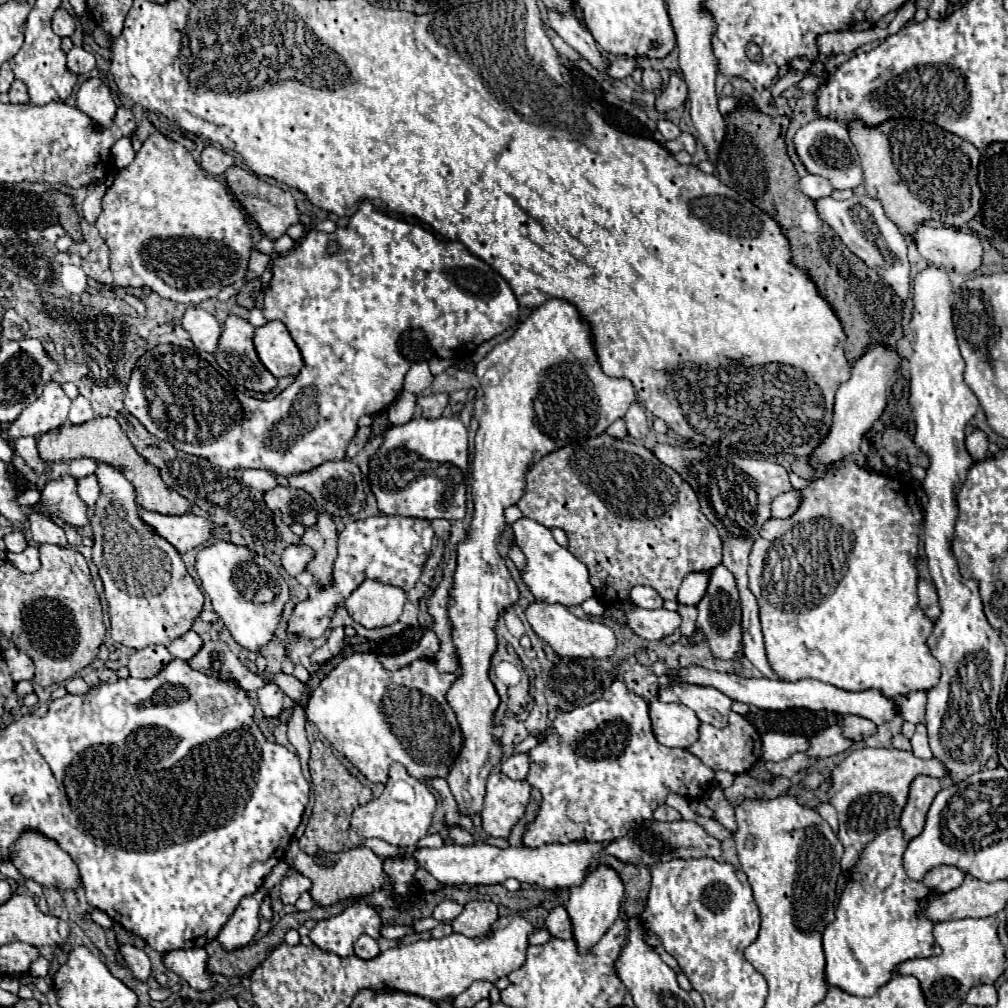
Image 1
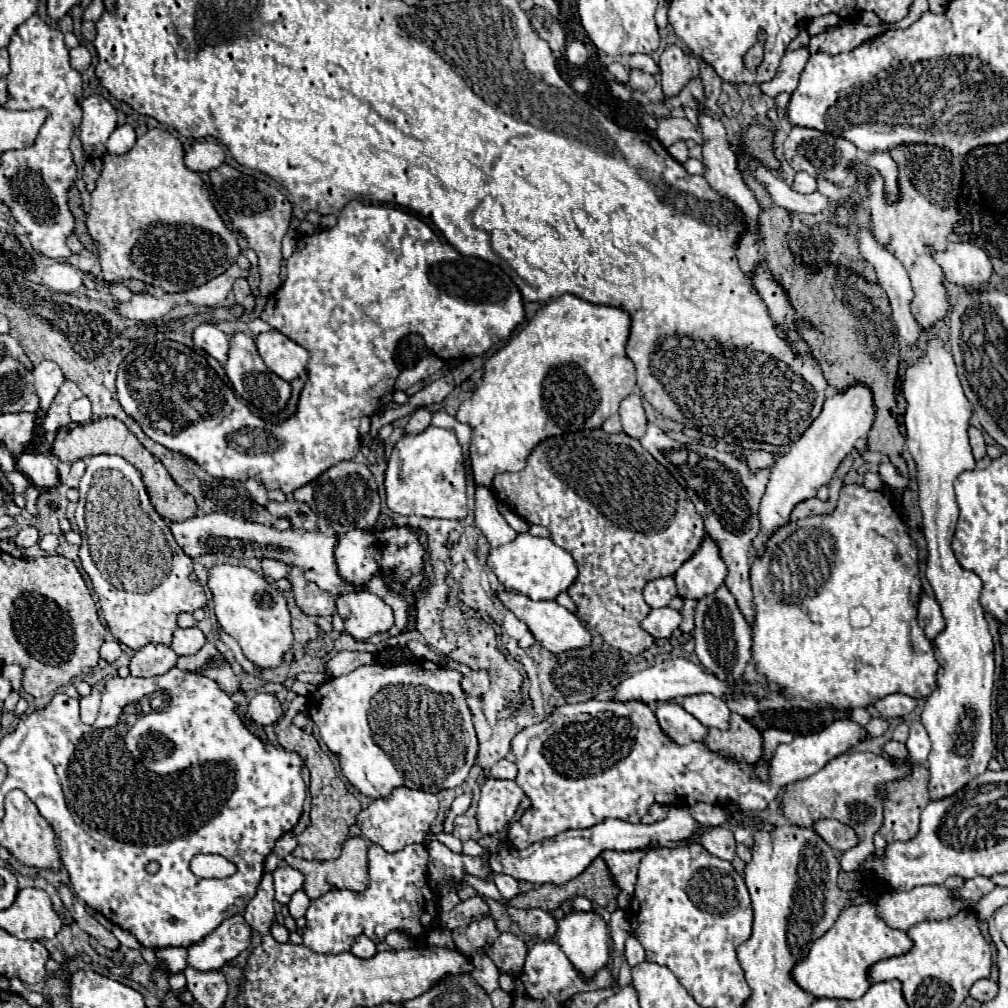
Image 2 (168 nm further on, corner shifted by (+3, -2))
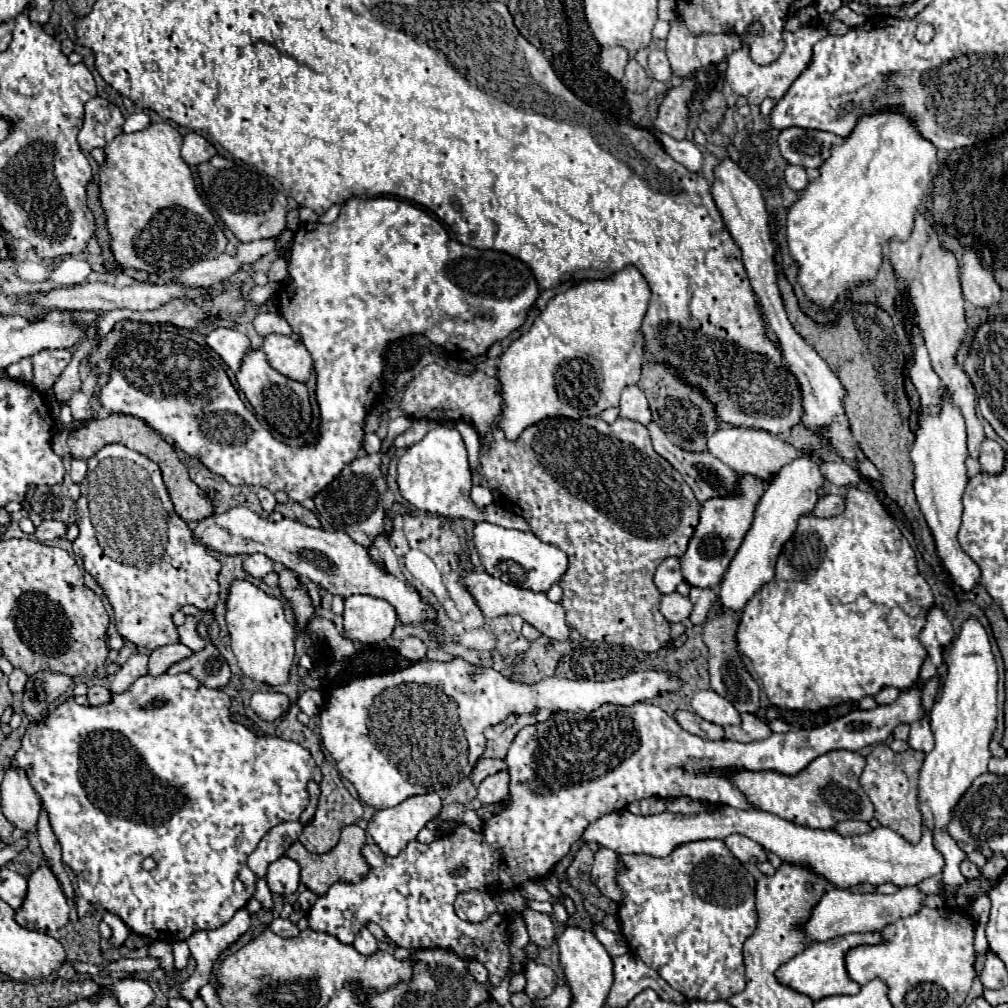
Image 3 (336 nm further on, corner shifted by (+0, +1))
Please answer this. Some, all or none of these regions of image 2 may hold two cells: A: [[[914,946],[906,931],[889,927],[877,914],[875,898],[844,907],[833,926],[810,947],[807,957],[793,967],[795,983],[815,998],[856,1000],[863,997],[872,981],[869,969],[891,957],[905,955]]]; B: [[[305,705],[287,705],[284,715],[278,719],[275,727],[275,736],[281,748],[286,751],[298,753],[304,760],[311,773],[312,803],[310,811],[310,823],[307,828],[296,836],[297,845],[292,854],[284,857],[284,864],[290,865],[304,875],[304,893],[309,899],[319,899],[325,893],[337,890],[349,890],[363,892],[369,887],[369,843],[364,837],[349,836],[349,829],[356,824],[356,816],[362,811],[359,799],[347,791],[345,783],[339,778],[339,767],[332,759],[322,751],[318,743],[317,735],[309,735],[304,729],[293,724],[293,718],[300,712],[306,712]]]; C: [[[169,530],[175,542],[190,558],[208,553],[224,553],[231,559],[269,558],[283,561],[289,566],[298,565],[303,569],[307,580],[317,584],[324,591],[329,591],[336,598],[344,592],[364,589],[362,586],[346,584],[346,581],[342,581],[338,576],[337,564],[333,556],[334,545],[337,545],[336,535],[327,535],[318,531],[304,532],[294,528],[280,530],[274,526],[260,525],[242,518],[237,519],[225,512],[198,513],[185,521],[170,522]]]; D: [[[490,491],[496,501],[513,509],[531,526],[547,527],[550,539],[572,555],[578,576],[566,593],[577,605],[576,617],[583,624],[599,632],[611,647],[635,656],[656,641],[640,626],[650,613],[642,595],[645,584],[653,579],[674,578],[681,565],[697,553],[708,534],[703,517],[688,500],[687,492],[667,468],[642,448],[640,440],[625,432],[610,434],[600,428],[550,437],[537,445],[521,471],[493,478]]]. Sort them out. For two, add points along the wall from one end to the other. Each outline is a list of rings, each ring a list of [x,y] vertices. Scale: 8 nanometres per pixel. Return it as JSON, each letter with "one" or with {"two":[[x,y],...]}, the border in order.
{"A":"one","B":{"two":[[349,838],[342,845],[340,854],[336,858],[324,860],[305,859],[292,854]]},"C":"one","D":"one"}

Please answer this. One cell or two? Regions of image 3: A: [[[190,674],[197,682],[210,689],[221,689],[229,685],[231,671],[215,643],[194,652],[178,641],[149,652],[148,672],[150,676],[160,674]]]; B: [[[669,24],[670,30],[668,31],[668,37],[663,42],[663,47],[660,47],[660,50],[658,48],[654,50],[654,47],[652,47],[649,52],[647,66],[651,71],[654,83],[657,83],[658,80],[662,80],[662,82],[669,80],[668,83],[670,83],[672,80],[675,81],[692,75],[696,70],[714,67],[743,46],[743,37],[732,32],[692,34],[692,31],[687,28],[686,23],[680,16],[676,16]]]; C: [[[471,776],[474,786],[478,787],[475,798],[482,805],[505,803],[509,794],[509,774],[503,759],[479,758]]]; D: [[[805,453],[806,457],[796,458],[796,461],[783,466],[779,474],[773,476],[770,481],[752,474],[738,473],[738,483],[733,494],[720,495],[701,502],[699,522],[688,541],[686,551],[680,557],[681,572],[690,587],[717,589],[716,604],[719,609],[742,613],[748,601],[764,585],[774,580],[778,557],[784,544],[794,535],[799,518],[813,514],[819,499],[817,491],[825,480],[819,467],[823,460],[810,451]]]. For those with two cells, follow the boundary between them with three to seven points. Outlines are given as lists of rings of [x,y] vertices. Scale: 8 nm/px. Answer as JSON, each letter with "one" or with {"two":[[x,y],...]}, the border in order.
{"A":{"two":[[194,653],[176,661],[166,672]]},"B":{"two":[[663,47],[669,63],[673,79]]},"C":{"two":[[506,770],[502,769],[488,775],[478,786]]},"D":{"two":[[769,481],[757,501],[747,532],[724,570],[718,584],[718,589]]}}

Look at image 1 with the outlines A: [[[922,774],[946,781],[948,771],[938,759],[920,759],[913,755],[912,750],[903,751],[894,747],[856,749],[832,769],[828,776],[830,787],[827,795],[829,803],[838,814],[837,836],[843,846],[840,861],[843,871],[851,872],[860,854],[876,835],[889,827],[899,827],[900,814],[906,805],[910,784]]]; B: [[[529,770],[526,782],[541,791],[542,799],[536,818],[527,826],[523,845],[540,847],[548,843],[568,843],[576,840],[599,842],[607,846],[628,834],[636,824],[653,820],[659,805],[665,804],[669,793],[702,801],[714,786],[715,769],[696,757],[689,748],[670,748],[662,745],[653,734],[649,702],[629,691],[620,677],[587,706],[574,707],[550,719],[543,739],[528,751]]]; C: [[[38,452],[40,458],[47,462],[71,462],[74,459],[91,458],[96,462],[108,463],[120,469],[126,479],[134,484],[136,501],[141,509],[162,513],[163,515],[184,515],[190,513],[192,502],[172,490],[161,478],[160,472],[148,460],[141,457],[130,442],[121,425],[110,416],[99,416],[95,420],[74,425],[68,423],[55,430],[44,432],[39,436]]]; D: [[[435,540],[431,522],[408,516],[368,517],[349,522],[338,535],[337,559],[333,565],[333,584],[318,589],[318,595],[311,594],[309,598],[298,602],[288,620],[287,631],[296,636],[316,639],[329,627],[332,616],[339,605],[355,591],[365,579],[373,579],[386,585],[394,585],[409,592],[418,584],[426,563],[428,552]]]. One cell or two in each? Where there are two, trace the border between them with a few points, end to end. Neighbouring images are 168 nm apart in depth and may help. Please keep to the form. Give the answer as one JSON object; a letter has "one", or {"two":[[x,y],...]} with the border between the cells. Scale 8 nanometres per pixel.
{"A":"one","B":"one","C":"one","D":"one"}

